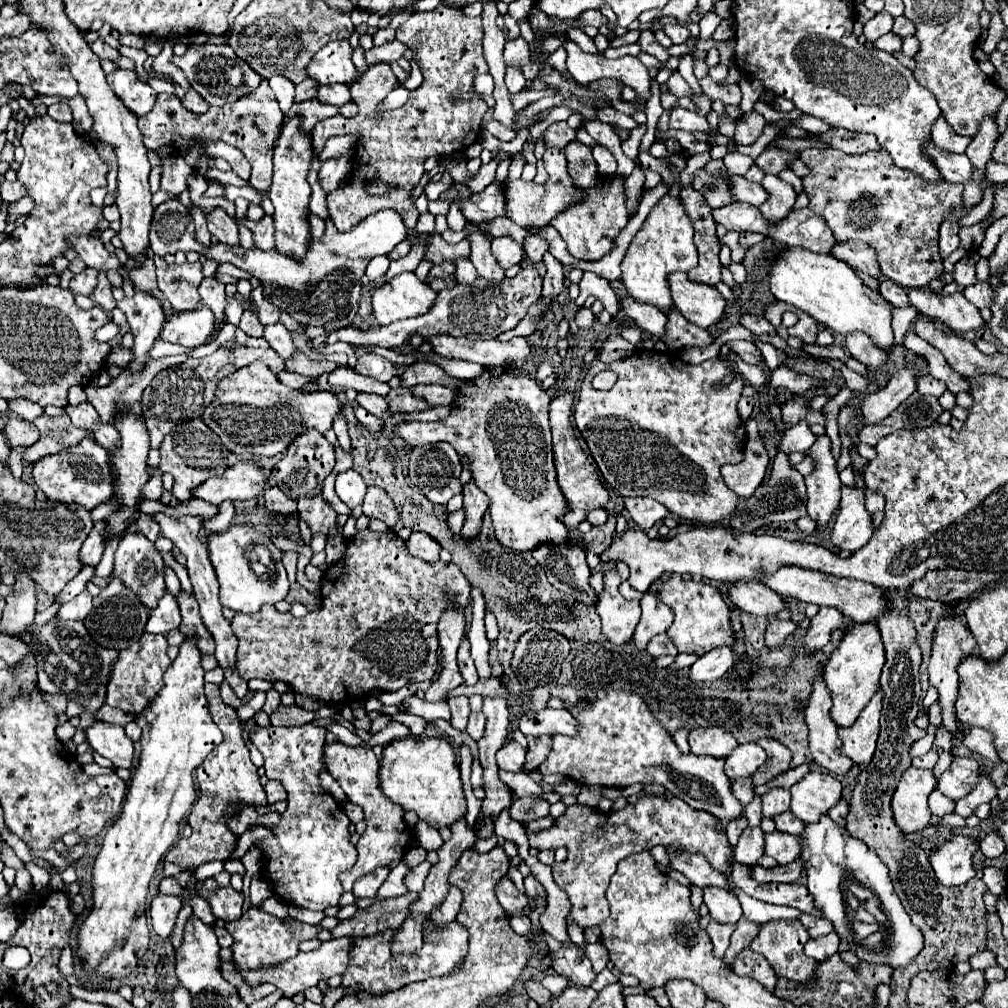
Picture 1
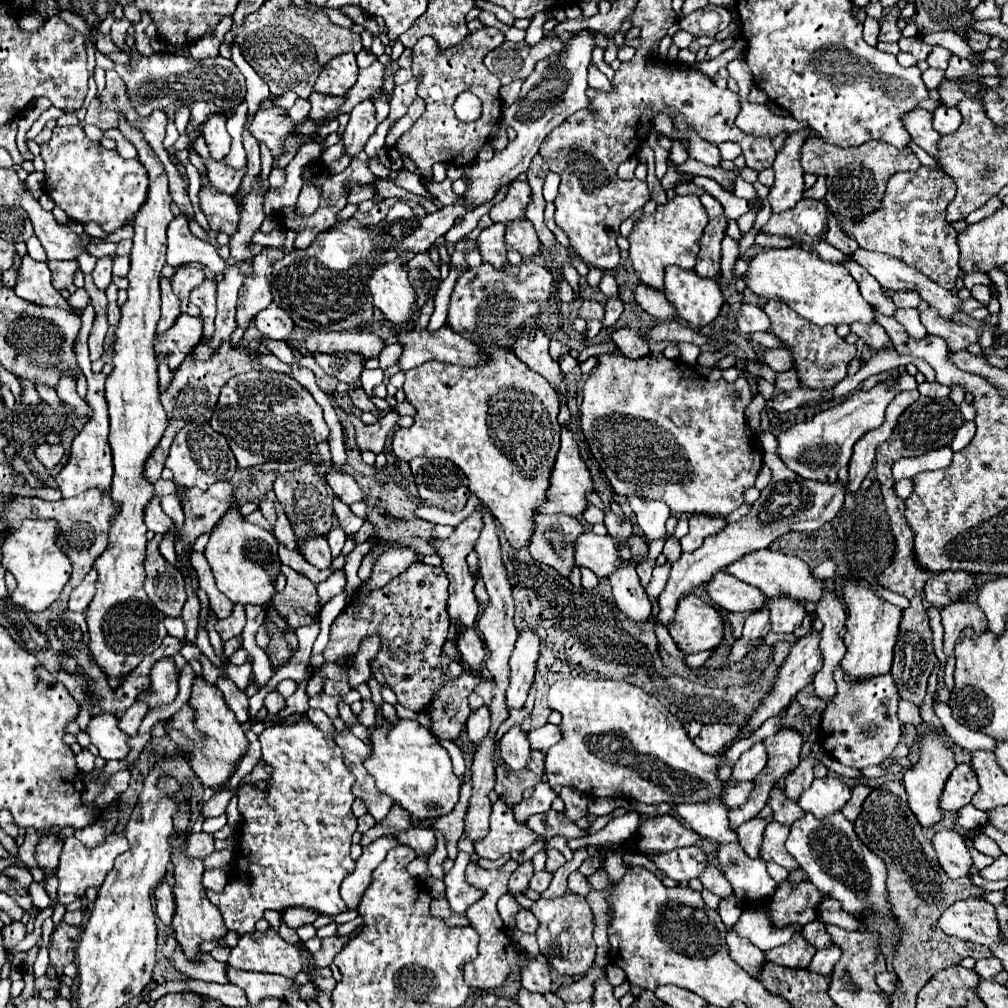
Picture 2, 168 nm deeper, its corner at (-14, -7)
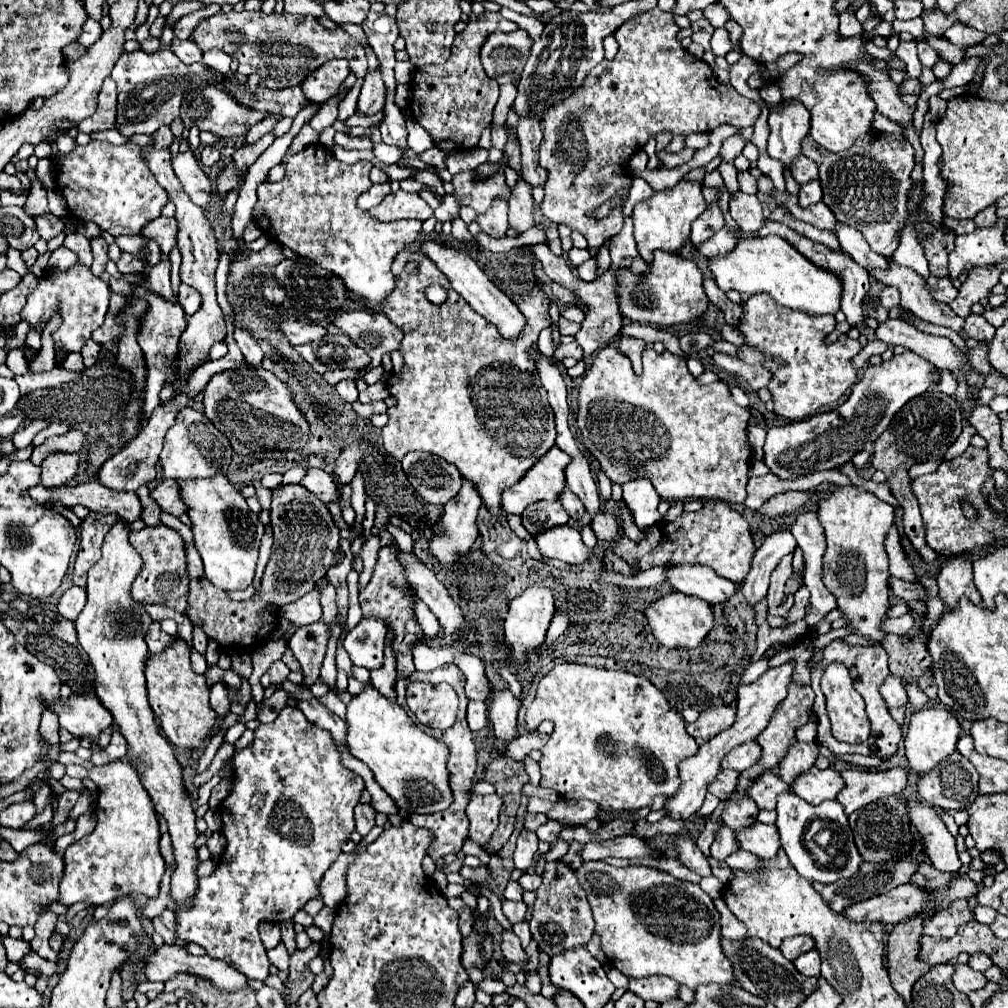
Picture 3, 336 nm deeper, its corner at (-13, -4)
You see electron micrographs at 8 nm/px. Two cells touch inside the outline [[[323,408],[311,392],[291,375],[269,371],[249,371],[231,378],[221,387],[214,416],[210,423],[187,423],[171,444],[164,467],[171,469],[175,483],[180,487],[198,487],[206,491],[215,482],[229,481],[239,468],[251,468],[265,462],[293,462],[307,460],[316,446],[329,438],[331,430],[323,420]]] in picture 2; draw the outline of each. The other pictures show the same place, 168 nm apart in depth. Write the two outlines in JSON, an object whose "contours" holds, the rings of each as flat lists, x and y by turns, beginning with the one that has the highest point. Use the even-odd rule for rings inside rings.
{"contours":[[[265,369,263,372,249,371,234,376,221,387,210,426,227,438,239,468,251,468,265,462,307,460,316,446,329,438,331,430,323,417,323,408,299,381,291,375]],[[187,423,175,436,164,467,171,469,175,483,180,487,198,487,206,491,215,482,229,481,237,471,237,461,231,451,227,438,215,432,210,423,197,425]]]}

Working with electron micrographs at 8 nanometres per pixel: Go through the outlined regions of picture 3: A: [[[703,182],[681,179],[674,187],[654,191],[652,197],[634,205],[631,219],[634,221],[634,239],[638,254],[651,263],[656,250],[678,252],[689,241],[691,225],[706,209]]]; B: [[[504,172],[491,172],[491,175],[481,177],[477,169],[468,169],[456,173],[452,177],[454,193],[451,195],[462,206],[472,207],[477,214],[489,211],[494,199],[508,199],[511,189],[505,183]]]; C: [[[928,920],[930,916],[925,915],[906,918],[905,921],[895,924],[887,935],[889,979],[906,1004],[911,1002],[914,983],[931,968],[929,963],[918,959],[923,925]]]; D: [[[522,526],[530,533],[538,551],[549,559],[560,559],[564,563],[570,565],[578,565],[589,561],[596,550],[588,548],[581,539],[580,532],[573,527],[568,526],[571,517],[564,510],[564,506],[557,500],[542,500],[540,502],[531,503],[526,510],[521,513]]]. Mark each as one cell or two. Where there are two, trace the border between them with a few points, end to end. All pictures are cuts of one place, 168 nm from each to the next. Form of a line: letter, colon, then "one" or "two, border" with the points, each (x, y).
A: one
B: one
C: one
D: two, border (566, 524), (561, 523), (536, 534), (531, 534)

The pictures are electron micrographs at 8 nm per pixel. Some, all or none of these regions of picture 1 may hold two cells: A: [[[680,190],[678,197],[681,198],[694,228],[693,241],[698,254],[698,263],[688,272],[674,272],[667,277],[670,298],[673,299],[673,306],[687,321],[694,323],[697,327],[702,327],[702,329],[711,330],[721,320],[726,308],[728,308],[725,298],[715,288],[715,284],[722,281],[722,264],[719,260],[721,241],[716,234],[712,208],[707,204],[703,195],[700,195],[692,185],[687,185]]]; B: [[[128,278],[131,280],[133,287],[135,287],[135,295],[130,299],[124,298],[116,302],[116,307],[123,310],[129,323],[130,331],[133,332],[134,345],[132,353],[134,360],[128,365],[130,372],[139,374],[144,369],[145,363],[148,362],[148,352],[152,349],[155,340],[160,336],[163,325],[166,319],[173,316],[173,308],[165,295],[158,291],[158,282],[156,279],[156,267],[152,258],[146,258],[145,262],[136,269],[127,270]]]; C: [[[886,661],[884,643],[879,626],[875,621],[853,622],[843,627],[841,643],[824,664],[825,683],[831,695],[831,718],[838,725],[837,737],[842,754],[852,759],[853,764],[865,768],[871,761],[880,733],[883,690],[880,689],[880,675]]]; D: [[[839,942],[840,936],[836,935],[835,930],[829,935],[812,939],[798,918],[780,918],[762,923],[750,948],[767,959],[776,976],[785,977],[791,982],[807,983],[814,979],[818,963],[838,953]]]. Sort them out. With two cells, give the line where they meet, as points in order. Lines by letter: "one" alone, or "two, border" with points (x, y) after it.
A: two, border (687, 272), (686, 275), (690, 279), (714, 286)
B: two, border (135, 290), (142, 290), (152, 294), (162, 306), (166, 318)
C: two, border (879, 688), (872, 694), (850, 725), (838, 727)
D: two, border (810, 938), (803, 945), (803, 951), (818, 962)

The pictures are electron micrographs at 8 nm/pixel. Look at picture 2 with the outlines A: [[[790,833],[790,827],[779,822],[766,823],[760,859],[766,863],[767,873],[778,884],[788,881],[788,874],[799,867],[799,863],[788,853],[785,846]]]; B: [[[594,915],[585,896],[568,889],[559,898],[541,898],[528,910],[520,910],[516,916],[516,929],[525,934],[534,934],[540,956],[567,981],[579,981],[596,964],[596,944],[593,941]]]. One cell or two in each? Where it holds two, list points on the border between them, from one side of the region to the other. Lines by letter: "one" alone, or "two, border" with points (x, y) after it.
A: two, border (765, 862), (772, 860), (790, 872)
B: two, border (530, 909), (539, 923), (534, 935)

